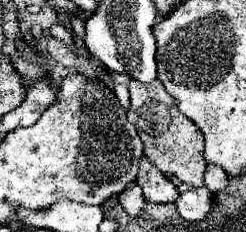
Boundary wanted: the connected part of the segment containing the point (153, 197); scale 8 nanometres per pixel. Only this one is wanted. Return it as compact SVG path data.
M147 157L141 159L137 185L143 189L143 195L149 199L149 203L175 203L179 197L177 187Z

